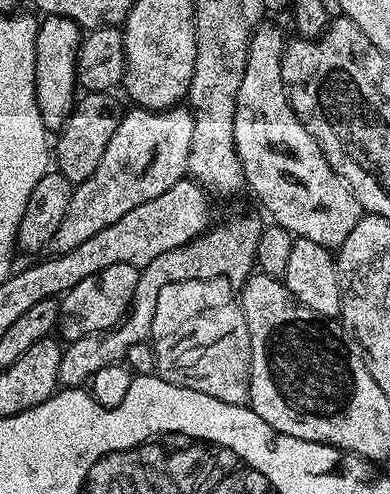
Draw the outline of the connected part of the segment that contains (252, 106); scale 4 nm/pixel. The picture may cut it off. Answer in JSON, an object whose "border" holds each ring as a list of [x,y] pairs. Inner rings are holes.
{"border":[[[269,21],[261,22],[252,35],[248,46],[246,73],[242,73],[242,85],[238,87],[238,101],[234,109],[234,145],[238,149],[238,161],[242,161],[242,173],[247,190],[256,194],[256,199],[268,210],[275,226],[286,229],[295,238],[315,241],[329,249],[339,249],[350,237],[354,225],[358,225],[362,208],[358,197],[346,185],[346,181],[326,161],[322,149],[306,125],[294,113],[288,100],[288,91],[282,81],[282,61],[286,38],[280,27]]]}

